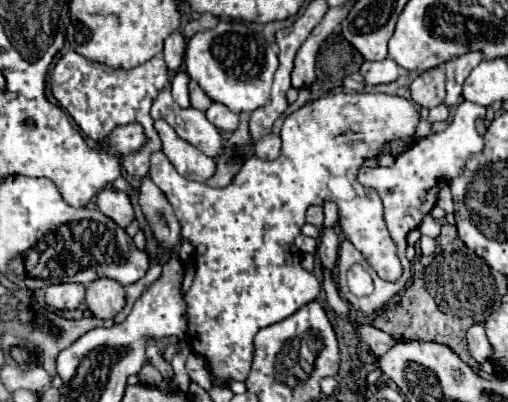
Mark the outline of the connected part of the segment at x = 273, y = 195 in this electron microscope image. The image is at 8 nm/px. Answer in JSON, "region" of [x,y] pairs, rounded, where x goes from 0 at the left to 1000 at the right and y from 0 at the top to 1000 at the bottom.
{"region":[[[681,194],[677,204],[677,219],[693,224],[693,229],[705,229],[705,234],[657,234],[650,239],[650,229],[626,244],[626,249],[614,249],[606,254],[594,274],[571,284],[563,299],[559,299],[559,313],[555,313],[555,388],[539,403],[528,403],[528,398],[512,398],[508,388],[496,388],[484,398],[484,408],[476,413],[476,423],[469,428],[469,438],[441,468],[413,468],[398,453],[382,453],[382,448],[370,448],[362,438],[354,438],[346,428],[346,418],[335,408],[335,398],[319,383],[319,378],[307,378],[299,393],[295,393],[295,443],[303,448],[303,458],[327,483],[331,502],[339,502],[339,517],[346,527],[346,542],[358,562],[358,587],[366,597],[374,597],[382,607],[382,622],[386,622],[386,687],[382,687],[382,706],[378,716],[366,726],[366,751],[370,751],[370,836],[366,836],[366,851],[374,861],[374,871],[382,881],[394,881],[409,915],[413,915],[413,930],[421,935],[421,950],[429,960],[449,960],[457,945],[484,945],[488,940],[488,925],[492,925],[492,905],[496,905],[496,886],[500,886],[500,836],[512,816],[524,816],[531,806],[543,806],[567,786],[575,786],[583,771],[591,771],[594,761],[610,756],[614,746],[622,746],[630,736],[630,701],[622,692],[614,692],[610,677],[602,677],[594,662],[591,662],[591,627],[583,622],[579,612],[579,592],[591,582],[591,567],[598,562],[598,527],[610,507],[638,507],[642,498],[657,498],[665,507],[665,522],[669,522],[669,562],[673,562],[673,577],[677,587],[689,587],[689,602],[713,627],[713,637],[720,642],[720,652],[740,672],[740,682],[764,701],[780,701],[787,687],[791,687],[791,657],[787,657],[787,642],[780,632],[780,607],[776,597],[768,592],[768,577],[760,567],[760,552],[756,552],[756,522],[752,522],[752,502],[748,502],[748,488],[732,473],[732,468],[717,468],[701,433],[705,433],[705,418],[713,413],[713,398],[717,393],[744,393],[752,378],[760,378],[764,358],[776,348],[776,343],[811,343],[815,328],[819,328],[819,313],[823,313],[823,299],[827,299],[827,284],[823,274],[811,264],[807,249],[791,244],[791,239],[772,239],[772,234],[720,234],[713,229],[717,224],[717,209],[693,199],[693,194]]]}

